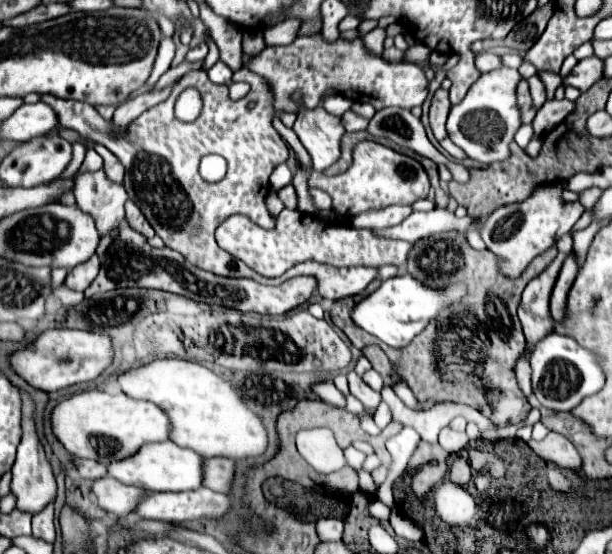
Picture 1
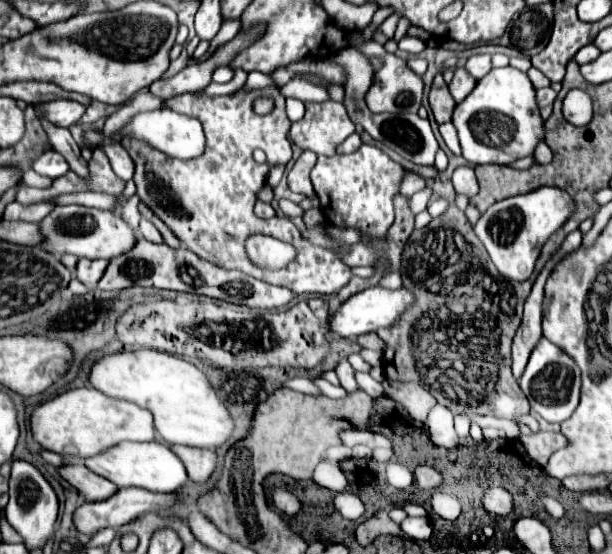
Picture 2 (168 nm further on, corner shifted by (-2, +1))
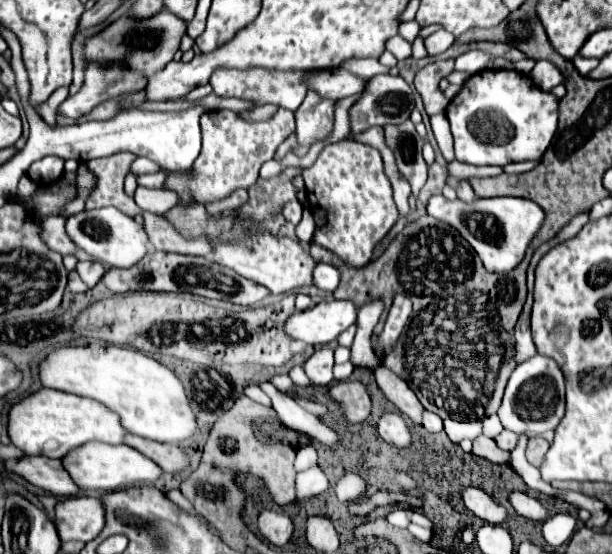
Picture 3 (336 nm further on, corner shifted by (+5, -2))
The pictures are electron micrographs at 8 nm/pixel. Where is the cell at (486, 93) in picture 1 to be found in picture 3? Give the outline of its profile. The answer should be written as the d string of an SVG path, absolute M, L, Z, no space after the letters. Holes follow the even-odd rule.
M484 69L472 75L446 107L454 135L456 159L472 165L508 165L534 161L548 149L558 127L558 97L540 91L532 79L514 69Z

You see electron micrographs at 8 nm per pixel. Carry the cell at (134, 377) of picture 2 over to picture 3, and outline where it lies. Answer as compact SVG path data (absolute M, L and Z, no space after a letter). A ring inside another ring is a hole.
M84 345L84 347L58 347L48 355L48 359L40 361L38 365L38 377L42 387L60 389L66 393L82 395L96 399L98 403L104 403L110 411L116 411L120 415L122 427L138 437L146 437L160 443L180 443L184 439L190 439L196 433L196 417L190 409L190 403L194 401L186 389L182 387L182 381L164 365L160 365L156 359L134 351L134 349L122 349L116 345Z

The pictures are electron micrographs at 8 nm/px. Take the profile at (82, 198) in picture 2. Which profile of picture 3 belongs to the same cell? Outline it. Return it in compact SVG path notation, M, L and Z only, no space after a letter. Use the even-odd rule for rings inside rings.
M138 187L134 199L136 199L136 203L142 211L150 211L150 213L156 213L156 215L164 215L166 211L176 207L176 203L180 201L174 191L148 189L148 187Z

